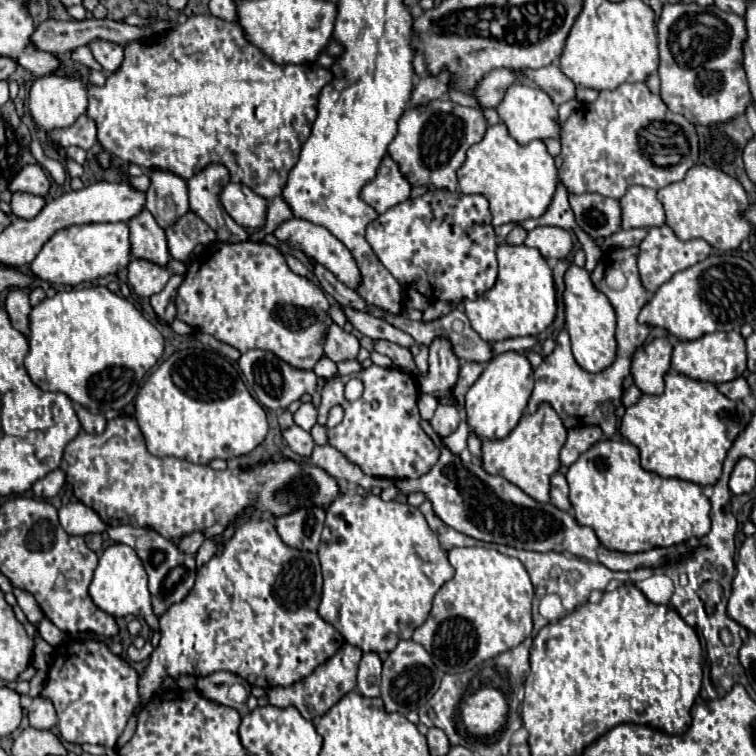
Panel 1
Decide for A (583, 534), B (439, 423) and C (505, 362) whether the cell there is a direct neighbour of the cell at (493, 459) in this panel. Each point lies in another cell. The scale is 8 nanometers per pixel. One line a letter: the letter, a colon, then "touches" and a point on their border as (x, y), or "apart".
A: touches (512, 483)
B: apart
C: touches (508, 433)

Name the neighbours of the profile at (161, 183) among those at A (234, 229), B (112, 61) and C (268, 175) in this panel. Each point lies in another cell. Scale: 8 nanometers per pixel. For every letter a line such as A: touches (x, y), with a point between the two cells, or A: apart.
A: touches (188, 195)
B: apart
C: touches (169, 171)

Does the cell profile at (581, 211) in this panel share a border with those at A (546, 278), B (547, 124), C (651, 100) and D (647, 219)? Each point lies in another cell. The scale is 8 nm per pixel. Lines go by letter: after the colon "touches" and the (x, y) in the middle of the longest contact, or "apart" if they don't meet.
A: apart
B: apart
C: touches (595, 193)
D: touches (621, 214)

